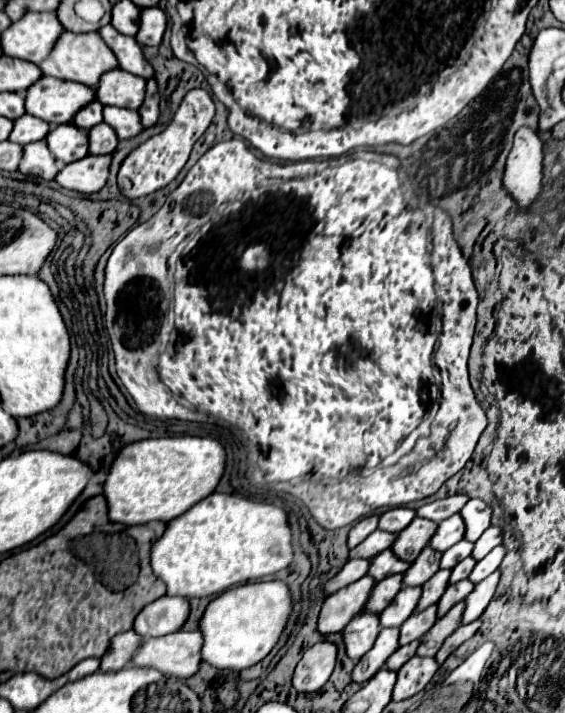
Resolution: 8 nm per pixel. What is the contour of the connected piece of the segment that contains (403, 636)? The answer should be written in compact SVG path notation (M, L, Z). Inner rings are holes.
M426 607L424 611L416 611L412 613L400 627L400 645L406 645L410 641L420 639L434 623L436 623L436 607Z

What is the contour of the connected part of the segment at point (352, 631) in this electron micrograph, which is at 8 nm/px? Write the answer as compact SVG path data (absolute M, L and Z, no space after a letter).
M374 613L354 615L350 619L350 623L342 629L346 655L356 663L366 651L370 651L370 645L374 645L378 631L380 631L378 615L374 615Z

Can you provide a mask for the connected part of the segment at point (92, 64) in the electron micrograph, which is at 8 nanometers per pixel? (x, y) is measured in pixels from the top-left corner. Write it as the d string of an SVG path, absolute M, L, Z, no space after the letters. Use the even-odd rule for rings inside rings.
M64 31L58 37L58 41L54 43L50 55L38 67L40 67L42 75L50 75L50 77L56 77L56 79L76 81L76 83L94 87L102 73L118 67L118 61L114 57L114 53L106 47L106 43L100 39L98 33L70 33L70 31Z

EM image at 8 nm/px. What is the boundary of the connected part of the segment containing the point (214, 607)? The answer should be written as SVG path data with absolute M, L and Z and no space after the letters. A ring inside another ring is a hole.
M254 581L230 587L222 595L216 595L204 609L198 631L204 639L200 657L216 669L242 671L262 661L276 645L280 633L286 627L290 615L290 591L282 581Z

